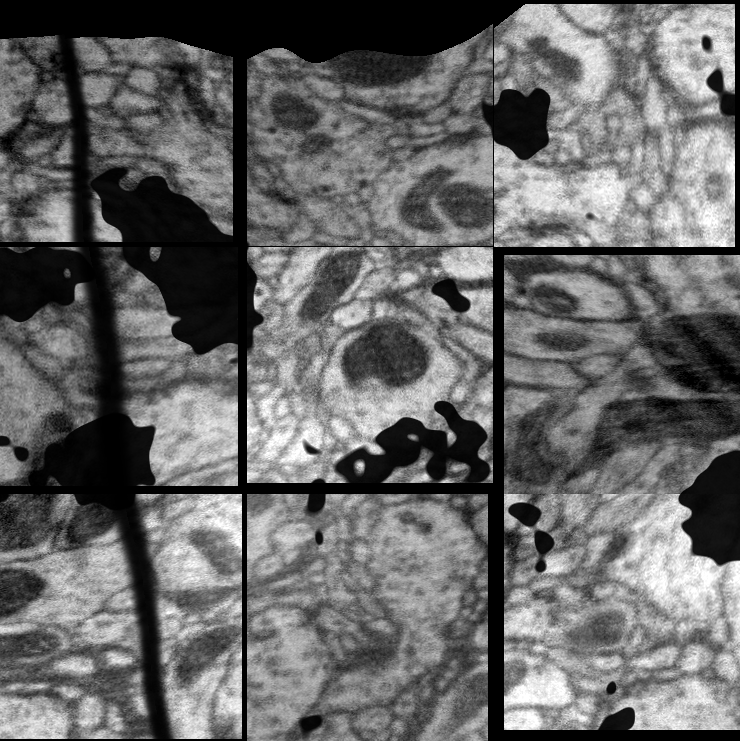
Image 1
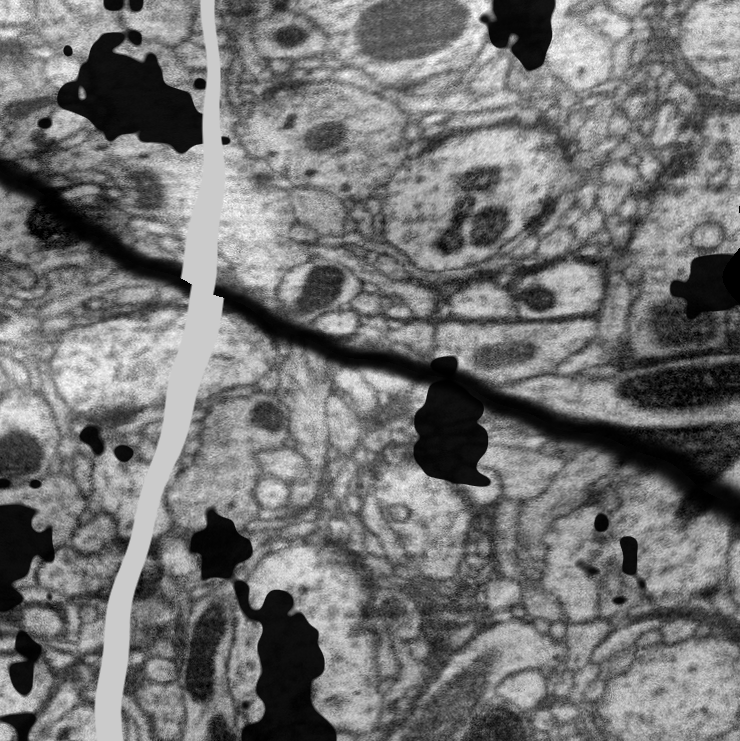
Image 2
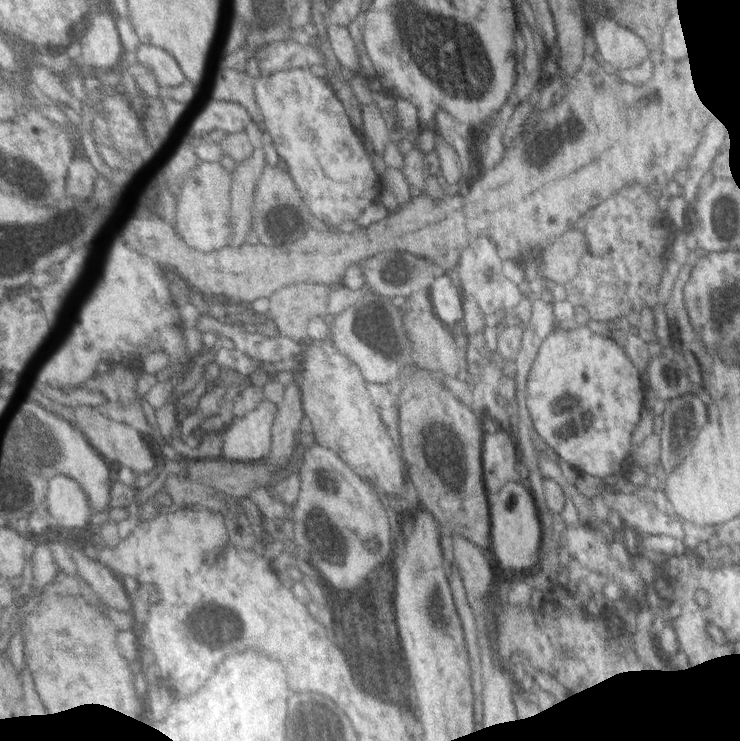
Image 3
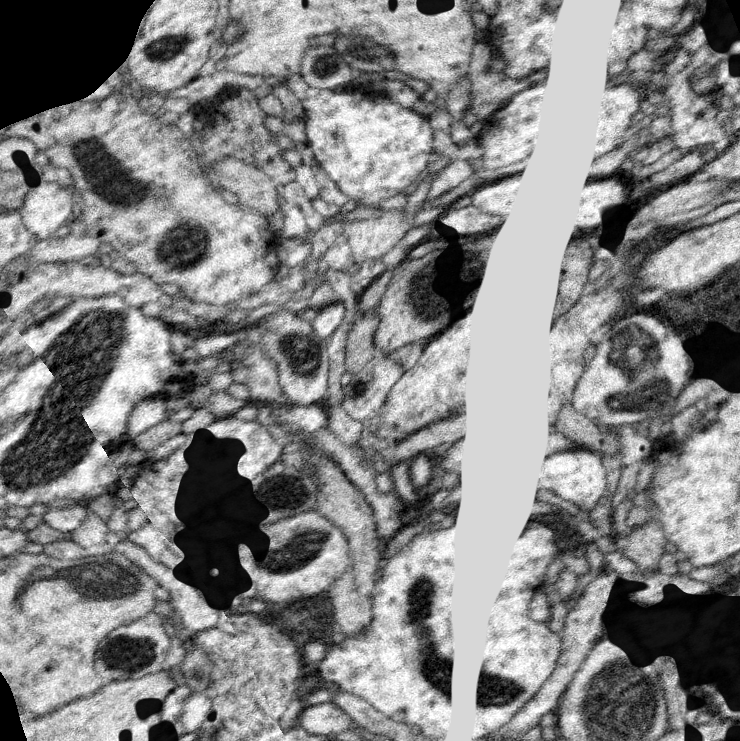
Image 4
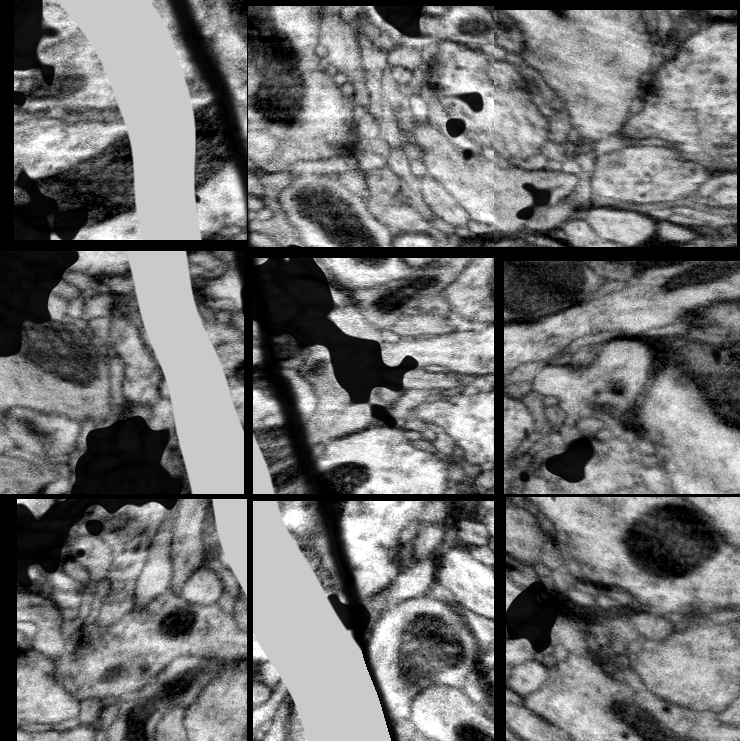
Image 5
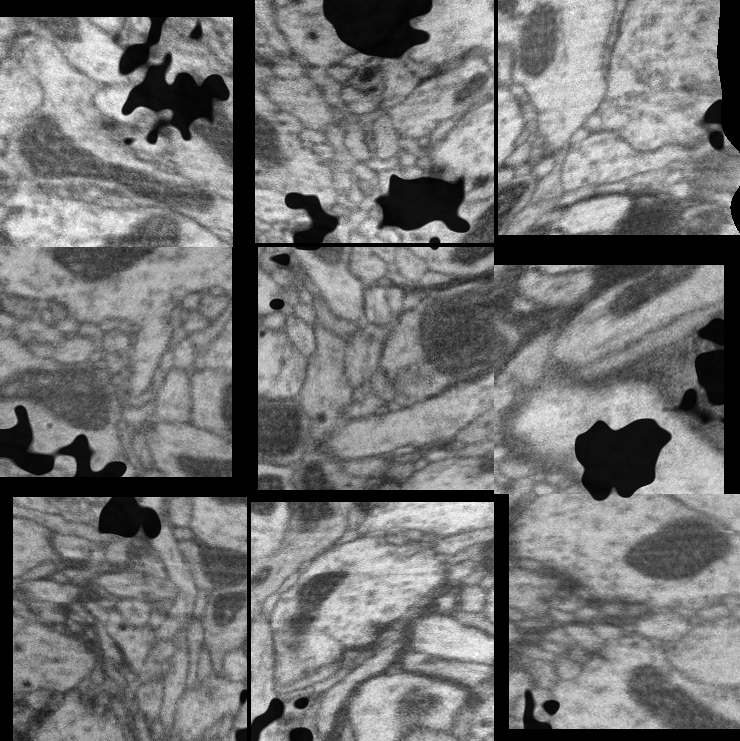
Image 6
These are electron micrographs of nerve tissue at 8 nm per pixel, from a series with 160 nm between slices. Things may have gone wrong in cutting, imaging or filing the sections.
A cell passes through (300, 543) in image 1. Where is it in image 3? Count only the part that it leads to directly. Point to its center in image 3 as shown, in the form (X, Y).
(244, 177)

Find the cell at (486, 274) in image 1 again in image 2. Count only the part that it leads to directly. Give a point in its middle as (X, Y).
(483, 302)

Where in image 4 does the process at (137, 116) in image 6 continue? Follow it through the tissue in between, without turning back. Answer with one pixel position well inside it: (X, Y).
(48, 207)

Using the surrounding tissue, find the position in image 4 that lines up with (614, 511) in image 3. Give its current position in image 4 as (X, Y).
(478, 111)

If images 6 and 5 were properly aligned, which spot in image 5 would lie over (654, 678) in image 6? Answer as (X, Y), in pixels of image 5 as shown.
(621, 676)

